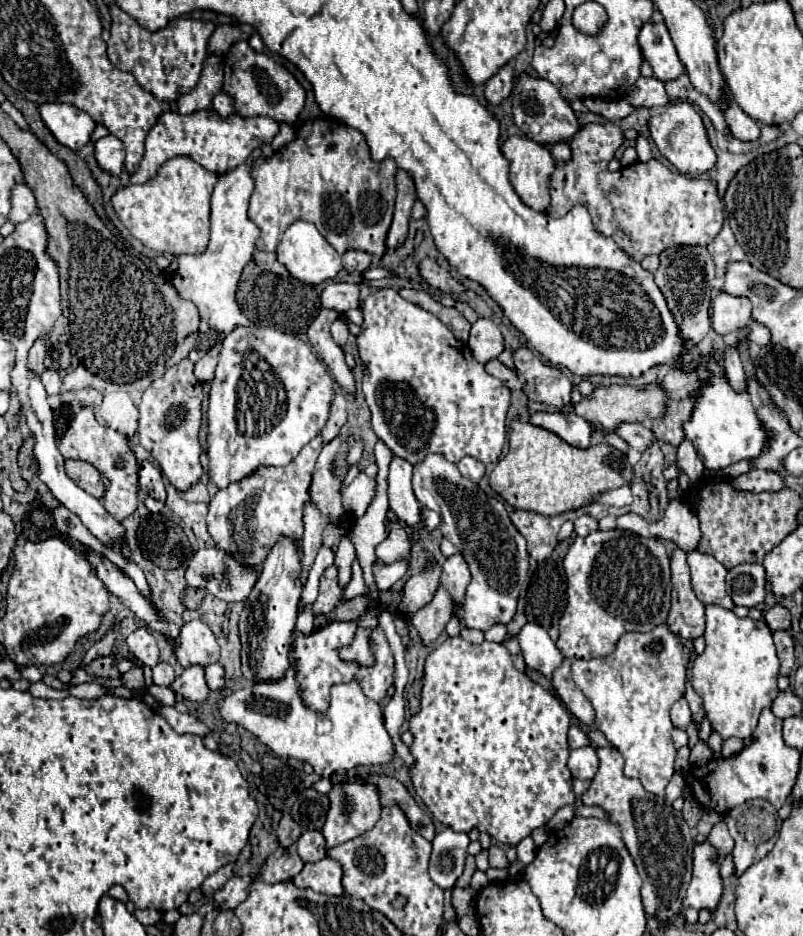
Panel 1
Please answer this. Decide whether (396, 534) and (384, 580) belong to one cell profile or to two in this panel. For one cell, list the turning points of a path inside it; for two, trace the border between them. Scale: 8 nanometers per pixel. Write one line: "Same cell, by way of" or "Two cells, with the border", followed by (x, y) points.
Two cells, with the border (376, 560), (381, 560), (383, 561), (383, 563), (394, 563), (394, 560), (402, 559), (403, 557), (409, 557)

